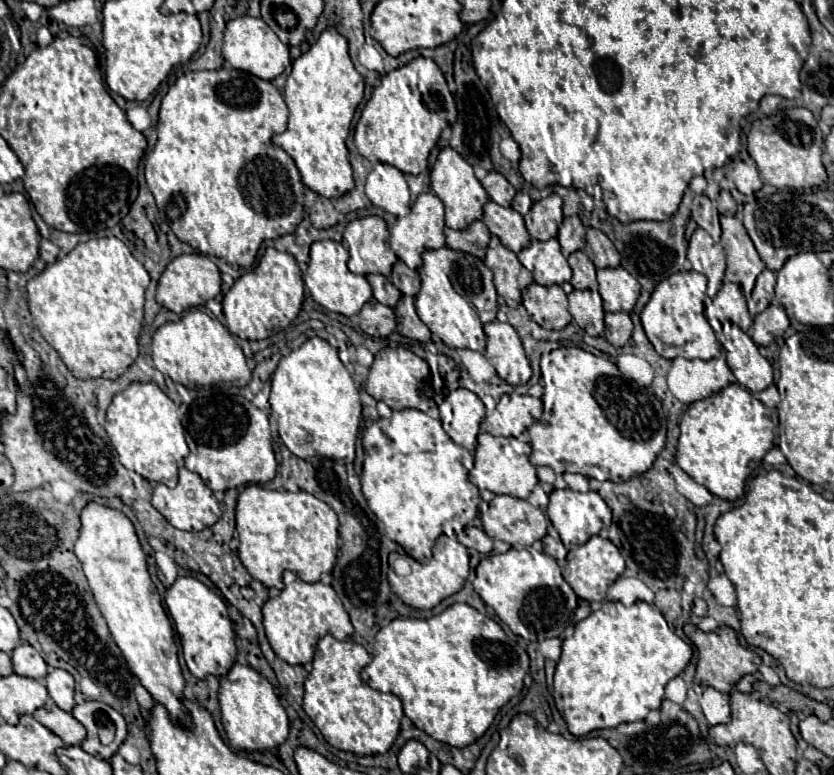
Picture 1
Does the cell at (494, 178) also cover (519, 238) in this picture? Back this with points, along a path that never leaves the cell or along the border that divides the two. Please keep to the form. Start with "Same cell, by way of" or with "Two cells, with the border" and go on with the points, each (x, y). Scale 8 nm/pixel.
Two cells, with the border (489, 199), (494, 200), (494, 202), (496, 202), (496, 204), (500, 204), (500, 206), (511, 207)

